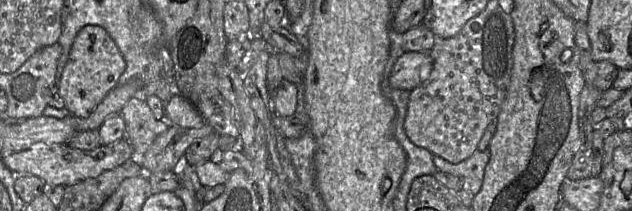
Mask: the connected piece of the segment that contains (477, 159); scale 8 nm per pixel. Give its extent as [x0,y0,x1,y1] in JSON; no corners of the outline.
[432,150,490,195]

